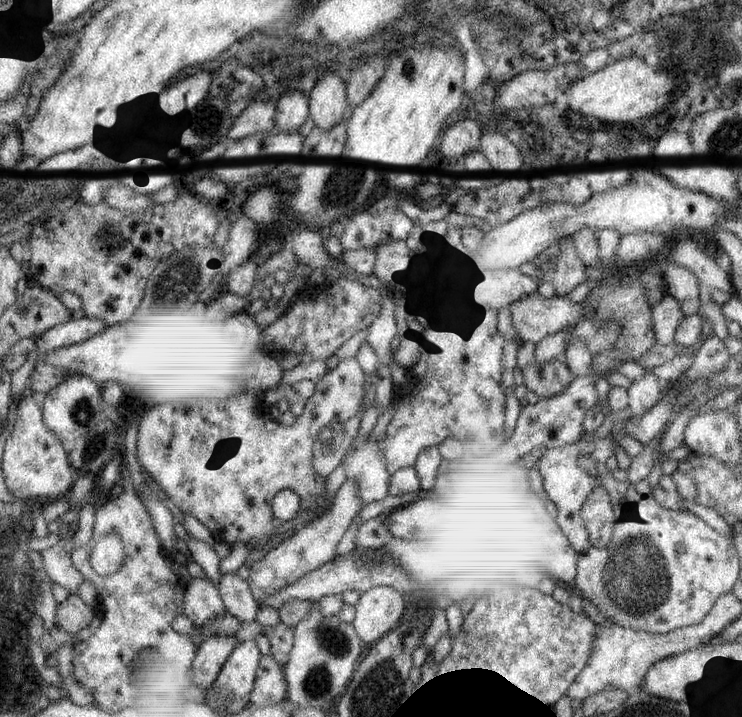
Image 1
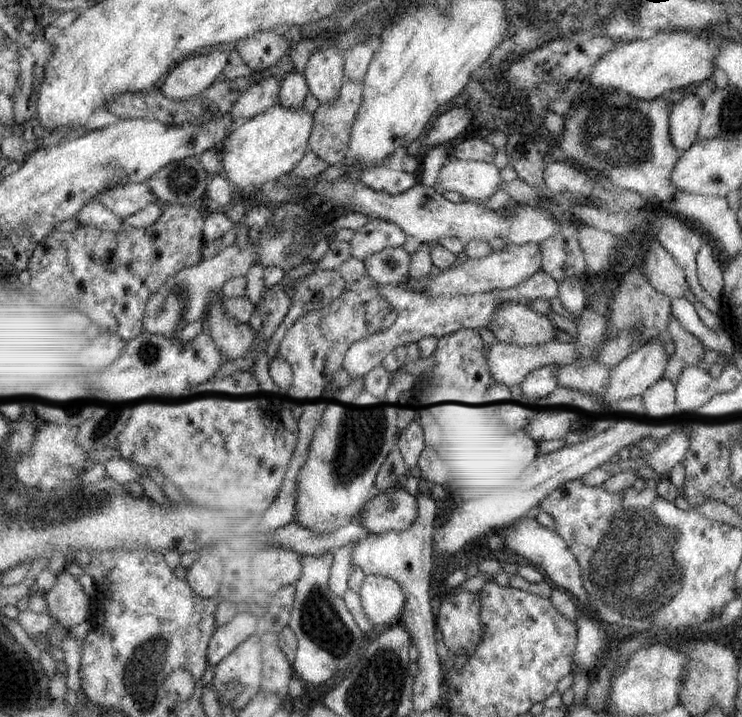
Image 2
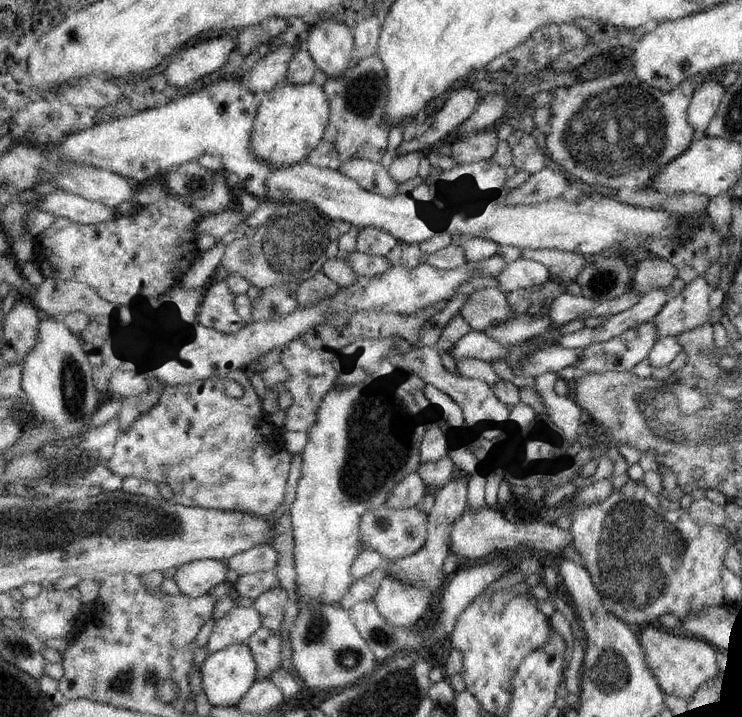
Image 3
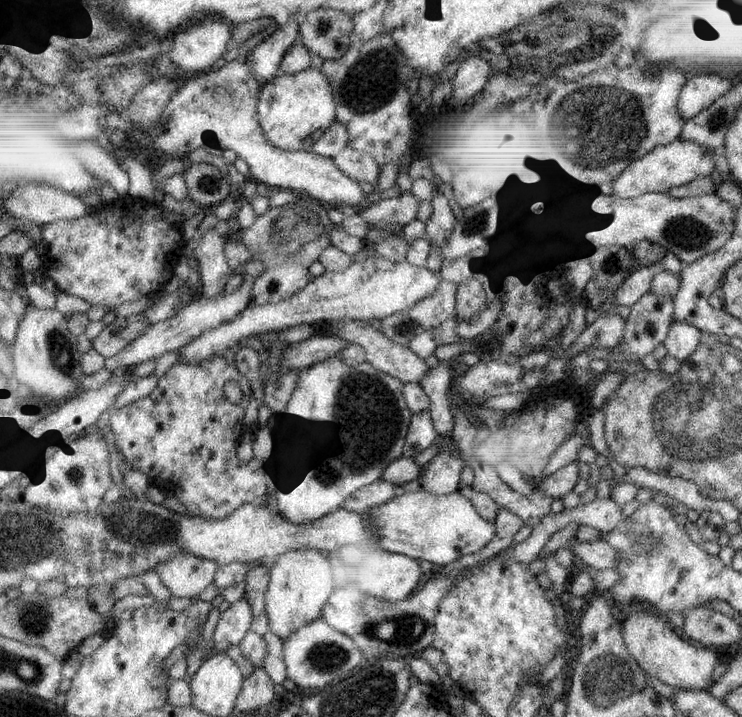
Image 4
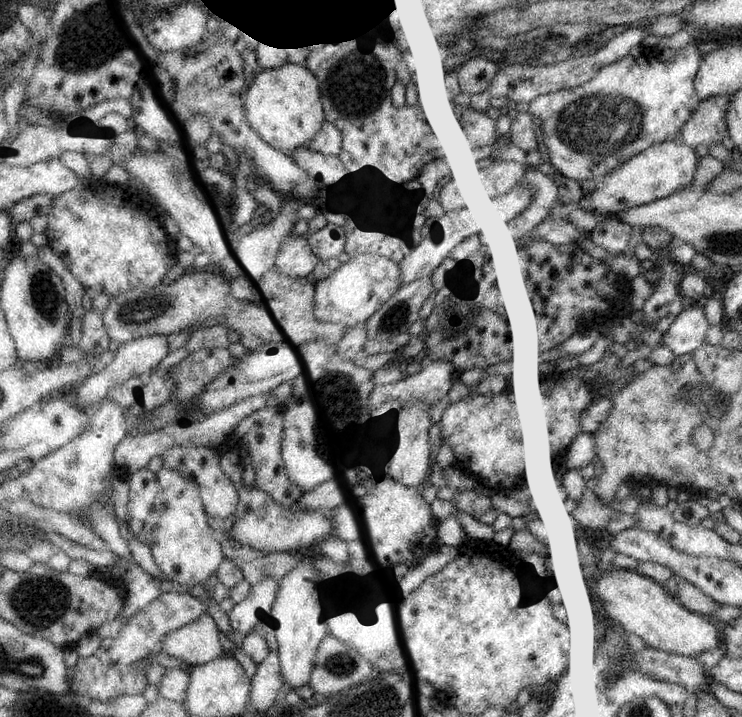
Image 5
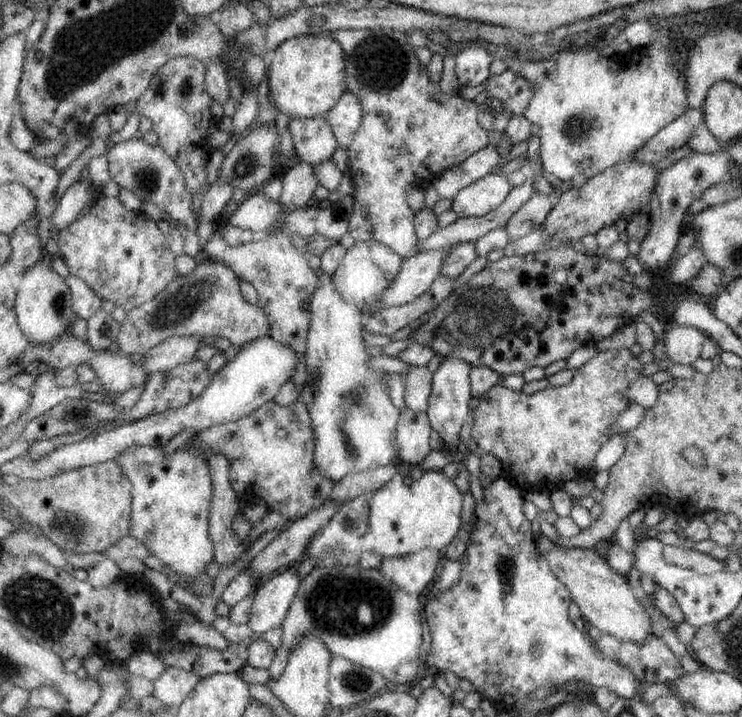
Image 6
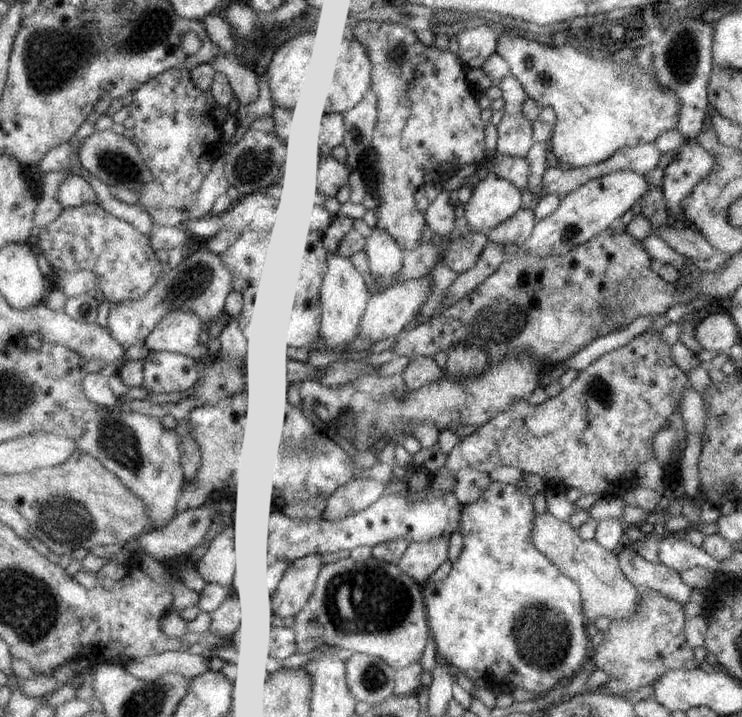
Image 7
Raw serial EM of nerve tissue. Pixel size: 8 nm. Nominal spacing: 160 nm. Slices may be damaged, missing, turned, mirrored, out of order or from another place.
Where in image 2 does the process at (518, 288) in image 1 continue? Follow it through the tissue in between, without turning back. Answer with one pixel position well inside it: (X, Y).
(419, 316)

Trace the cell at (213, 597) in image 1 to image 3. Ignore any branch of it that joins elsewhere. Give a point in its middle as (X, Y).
(196, 579)

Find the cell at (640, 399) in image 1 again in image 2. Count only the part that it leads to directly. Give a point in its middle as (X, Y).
(659, 402)

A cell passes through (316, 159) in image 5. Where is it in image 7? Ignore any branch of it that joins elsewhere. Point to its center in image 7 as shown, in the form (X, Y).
(326, 131)

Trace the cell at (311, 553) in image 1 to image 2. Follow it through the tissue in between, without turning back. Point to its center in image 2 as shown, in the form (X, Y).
(271, 570)

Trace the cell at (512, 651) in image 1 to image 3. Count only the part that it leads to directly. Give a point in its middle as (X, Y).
(535, 687)

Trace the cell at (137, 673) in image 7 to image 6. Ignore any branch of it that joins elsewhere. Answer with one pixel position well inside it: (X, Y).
(176, 687)

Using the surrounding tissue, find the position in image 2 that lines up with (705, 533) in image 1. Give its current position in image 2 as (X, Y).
(709, 531)

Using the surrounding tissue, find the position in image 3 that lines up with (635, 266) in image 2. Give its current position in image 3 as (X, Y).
(645, 259)

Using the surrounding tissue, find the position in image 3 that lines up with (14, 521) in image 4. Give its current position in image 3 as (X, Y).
(11, 517)

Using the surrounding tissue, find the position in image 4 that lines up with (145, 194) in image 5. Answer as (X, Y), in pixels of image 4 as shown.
(144, 206)

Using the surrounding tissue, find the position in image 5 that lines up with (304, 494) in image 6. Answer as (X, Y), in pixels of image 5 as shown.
(289, 483)

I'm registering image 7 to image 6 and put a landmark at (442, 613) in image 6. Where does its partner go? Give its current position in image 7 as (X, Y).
(448, 612)

